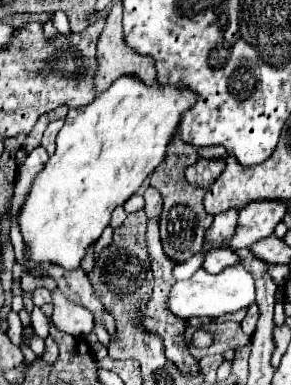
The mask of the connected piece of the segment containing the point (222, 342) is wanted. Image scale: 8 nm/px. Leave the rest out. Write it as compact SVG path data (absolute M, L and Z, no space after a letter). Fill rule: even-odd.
M226 321L211 327L210 324L206 324L202 326L202 329L213 332L214 344L208 348L199 349L191 345L191 337L197 329L197 327L188 326L184 332L185 342L197 361L210 352L222 354L229 349L235 350L239 346L244 346L250 341L250 337L243 332L239 323Z

